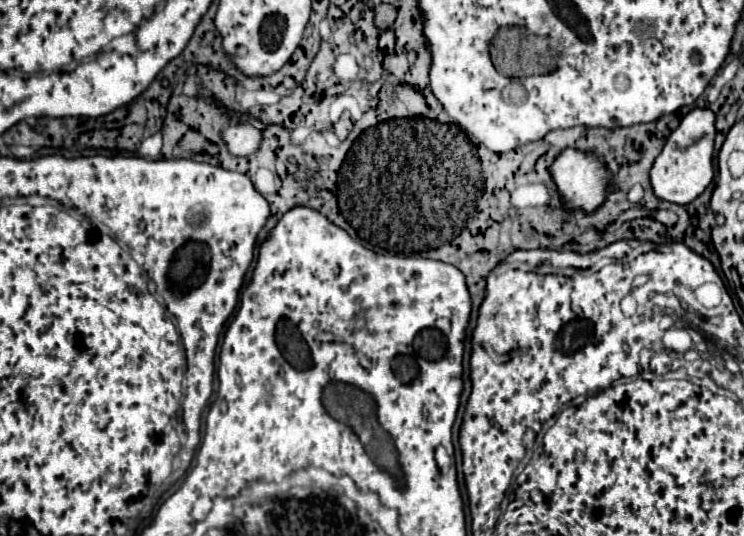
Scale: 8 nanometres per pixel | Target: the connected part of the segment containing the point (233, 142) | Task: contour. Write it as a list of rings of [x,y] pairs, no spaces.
[[[236,122],[220,132],[224,144],[228,146],[228,152],[232,156],[250,156],[260,148],[262,142],[262,132],[250,124]]]

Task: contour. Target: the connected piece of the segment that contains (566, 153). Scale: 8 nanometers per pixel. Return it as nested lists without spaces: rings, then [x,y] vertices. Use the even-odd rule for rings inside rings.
[[[564,148],[554,158],[554,162],[550,164],[548,172],[552,176],[552,182],[556,184],[556,192],[560,194],[562,208],[566,212],[582,210],[586,214],[592,214],[592,212],[596,212],[604,204],[608,188],[610,188],[612,174],[610,174],[608,166],[606,166],[606,162],[598,154],[582,152],[582,150],[576,150],[576,148]]]

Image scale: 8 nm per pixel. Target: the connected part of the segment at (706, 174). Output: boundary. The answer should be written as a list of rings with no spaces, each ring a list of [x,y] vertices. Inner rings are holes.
[[[692,108],[680,122],[680,126],[668,136],[662,154],[656,158],[650,180],[654,194],[662,200],[674,202],[674,204],[688,204],[694,198],[698,198],[704,188],[712,182],[714,166],[712,166],[712,154],[714,154],[714,112],[710,108]]]

